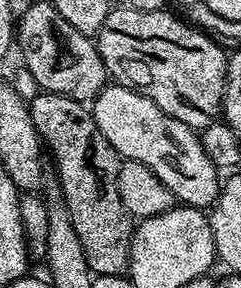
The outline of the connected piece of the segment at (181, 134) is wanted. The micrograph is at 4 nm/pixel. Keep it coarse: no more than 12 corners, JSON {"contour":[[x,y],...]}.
{"contour":[[106,85],[102,139],[205,210],[223,178],[198,131],[147,96]]}

